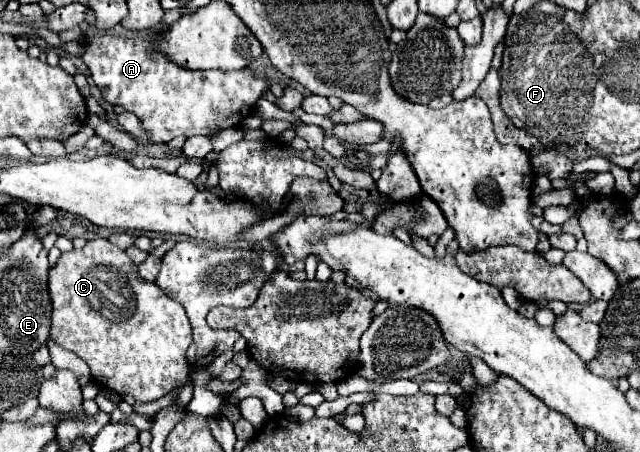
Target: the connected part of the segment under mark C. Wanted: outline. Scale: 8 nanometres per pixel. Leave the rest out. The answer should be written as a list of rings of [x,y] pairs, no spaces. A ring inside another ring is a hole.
[[[93,239],[93,241],[87,241],[87,245],[83,249],[73,249],[69,253],[61,253],[57,263],[49,269],[49,293],[51,293],[51,305],[53,305],[53,323],[51,323],[51,337],[49,339],[53,343],[77,353],[89,365],[95,385],[99,385],[107,391],[115,391],[115,393],[129,393],[135,397],[137,403],[151,403],[151,401],[157,401],[159,397],[167,395],[173,387],[181,385],[189,377],[191,367],[187,365],[185,351],[191,345],[191,325],[189,325],[189,319],[185,315],[183,305],[179,305],[171,297],[167,297],[155,283],[141,281],[139,273],[137,273],[137,265],[125,255],[125,251],[121,251],[119,247],[109,243],[107,239]]]

